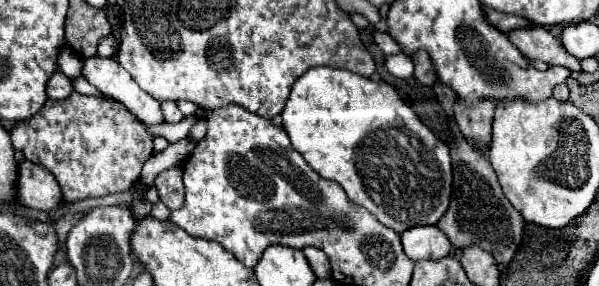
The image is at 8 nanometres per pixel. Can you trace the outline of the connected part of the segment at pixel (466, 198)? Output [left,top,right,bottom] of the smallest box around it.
[437,133,525,265]

